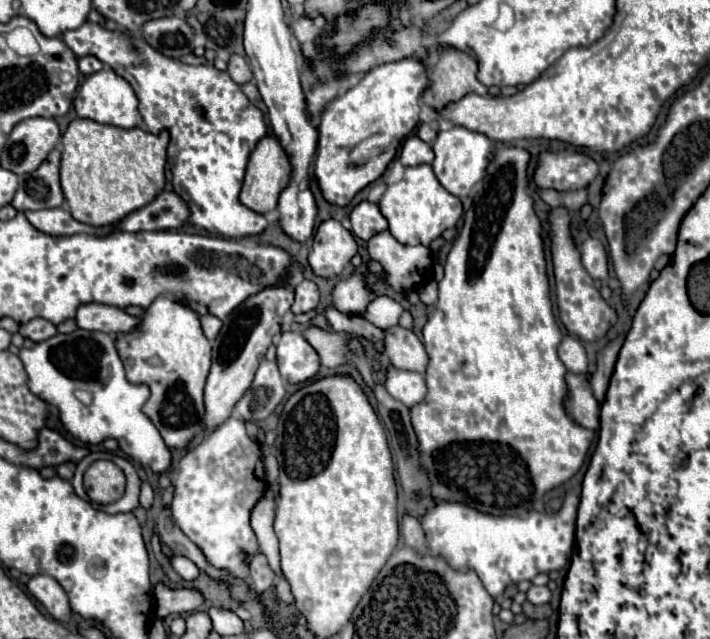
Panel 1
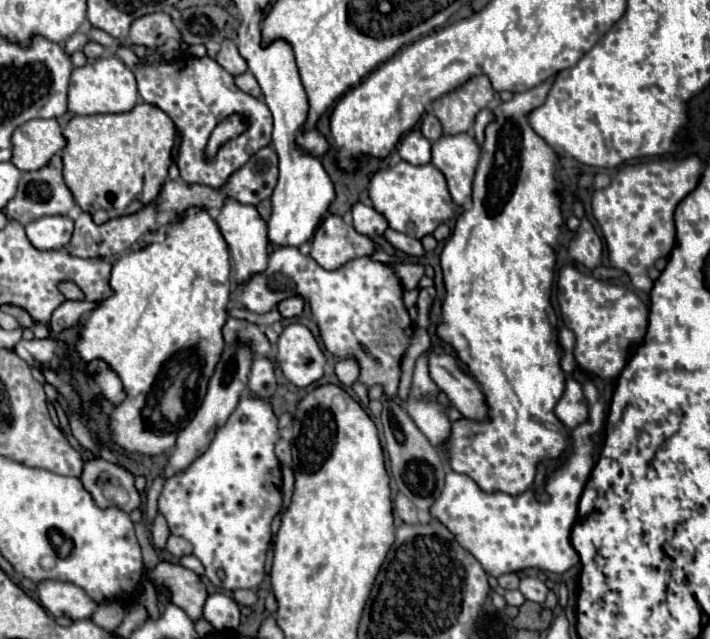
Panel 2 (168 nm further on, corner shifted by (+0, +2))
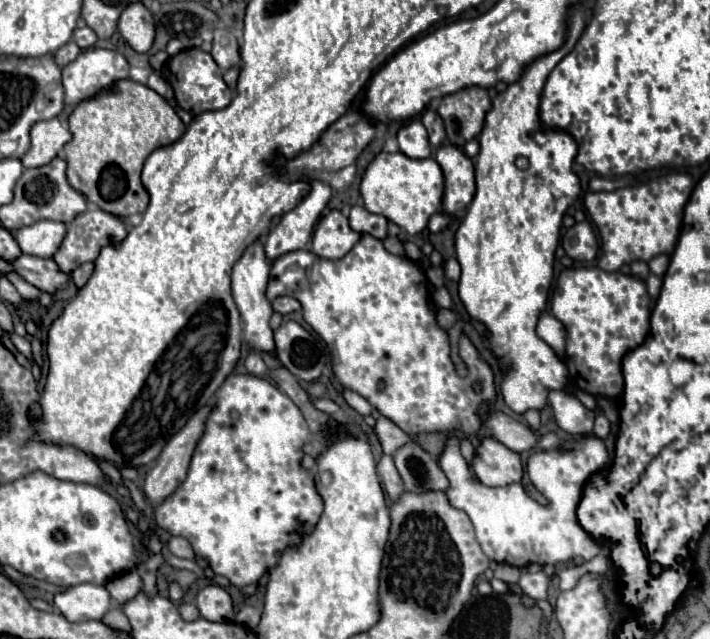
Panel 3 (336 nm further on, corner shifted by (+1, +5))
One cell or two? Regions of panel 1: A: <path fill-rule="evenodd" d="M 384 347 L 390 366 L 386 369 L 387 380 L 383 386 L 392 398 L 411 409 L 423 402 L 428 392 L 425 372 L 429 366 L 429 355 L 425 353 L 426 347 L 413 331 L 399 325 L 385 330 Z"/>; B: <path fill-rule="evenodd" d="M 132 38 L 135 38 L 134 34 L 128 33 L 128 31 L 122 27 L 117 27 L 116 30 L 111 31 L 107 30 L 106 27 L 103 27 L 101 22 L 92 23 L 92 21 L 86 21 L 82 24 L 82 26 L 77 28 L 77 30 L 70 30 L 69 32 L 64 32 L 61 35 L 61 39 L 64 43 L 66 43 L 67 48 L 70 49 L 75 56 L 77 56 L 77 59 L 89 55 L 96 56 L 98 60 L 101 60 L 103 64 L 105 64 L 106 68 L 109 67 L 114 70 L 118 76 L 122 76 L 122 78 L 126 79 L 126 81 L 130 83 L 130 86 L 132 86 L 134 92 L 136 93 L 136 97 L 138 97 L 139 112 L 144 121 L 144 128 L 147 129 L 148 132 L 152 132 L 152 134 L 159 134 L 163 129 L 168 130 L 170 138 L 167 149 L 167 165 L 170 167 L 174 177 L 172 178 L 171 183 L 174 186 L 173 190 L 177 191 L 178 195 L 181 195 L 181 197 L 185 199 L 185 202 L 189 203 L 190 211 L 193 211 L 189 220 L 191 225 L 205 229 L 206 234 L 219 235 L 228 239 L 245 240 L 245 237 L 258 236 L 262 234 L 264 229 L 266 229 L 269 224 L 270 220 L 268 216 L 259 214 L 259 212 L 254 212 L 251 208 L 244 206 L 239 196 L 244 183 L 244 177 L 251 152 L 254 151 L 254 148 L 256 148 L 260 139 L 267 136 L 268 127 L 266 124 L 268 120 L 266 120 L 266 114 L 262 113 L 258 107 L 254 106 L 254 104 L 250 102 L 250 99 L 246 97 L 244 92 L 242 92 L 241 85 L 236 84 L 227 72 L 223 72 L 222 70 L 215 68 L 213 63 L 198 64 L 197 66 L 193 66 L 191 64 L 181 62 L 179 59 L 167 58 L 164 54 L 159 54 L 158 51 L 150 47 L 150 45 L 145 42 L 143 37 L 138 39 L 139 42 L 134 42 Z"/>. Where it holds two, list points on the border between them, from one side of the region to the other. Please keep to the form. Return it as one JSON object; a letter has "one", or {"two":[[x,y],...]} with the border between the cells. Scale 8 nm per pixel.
{"A":{"two":[[390,366],[396,369],[411,370],[424,375]]},"B":"one"}

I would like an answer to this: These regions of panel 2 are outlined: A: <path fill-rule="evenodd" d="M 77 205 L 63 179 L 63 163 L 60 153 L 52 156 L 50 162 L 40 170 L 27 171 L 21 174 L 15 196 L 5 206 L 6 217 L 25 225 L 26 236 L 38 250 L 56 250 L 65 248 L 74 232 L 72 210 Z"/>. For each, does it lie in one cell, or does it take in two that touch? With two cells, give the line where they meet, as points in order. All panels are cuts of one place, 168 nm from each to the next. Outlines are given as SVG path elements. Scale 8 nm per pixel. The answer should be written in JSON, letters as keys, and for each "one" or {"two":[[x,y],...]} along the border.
{"A":{"two":[[71,214],[41,215],[24,224]]}}

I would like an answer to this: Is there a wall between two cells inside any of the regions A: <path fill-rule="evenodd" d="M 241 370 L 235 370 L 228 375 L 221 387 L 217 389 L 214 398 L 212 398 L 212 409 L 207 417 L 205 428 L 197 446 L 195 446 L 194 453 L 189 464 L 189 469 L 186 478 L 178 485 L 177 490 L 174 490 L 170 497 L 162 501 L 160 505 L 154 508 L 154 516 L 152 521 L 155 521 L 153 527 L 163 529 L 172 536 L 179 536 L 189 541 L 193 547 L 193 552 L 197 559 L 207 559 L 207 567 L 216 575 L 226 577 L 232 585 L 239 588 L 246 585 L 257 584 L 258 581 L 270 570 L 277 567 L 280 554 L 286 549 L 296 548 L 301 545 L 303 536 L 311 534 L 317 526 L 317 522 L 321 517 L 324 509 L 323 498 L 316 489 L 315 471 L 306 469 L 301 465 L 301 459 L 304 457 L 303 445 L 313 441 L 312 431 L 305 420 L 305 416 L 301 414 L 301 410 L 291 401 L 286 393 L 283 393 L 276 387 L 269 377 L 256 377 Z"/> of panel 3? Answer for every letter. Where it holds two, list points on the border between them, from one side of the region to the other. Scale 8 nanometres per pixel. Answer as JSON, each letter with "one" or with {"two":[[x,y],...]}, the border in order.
{"A":"one"}

